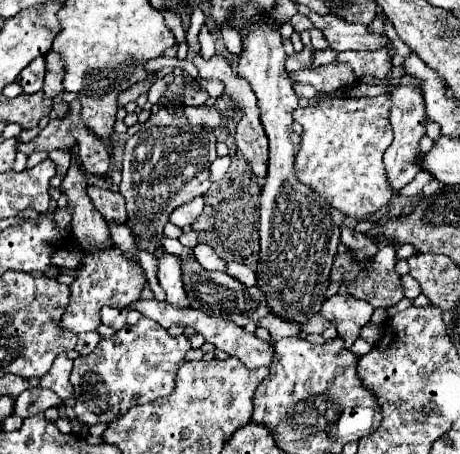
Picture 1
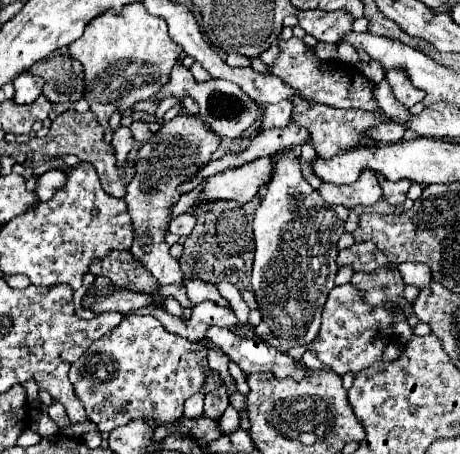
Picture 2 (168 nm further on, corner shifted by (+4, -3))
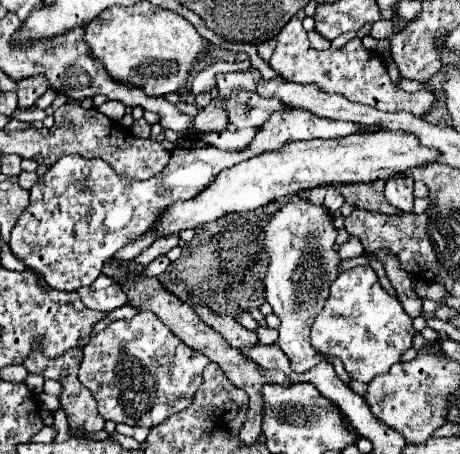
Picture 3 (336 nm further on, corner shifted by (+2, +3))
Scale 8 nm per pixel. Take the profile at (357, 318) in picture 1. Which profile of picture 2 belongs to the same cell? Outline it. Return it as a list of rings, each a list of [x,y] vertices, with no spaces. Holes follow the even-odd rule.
[[[342,284],[342,286],[334,286],[334,290],[328,294],[328,302],[324,306],[324,312],[322,312],[322,328],[320,328],[320,334],[318,338],[308,346],[310,352],[314,352],[318,356],[318,360],[322,360],[324,364],[328,364],[338,376],[344,376],[346,372],[352,372],[352,374],[358,374],[360,370],[366,370],[370,366],[374,366],[376,362],[382,360],[382,352],[384,348],[374,348],[374,342],[382,342],[386,340],[386,346],[390,344],[394,332],[394,316],[392,316],[392,306],[384,304],[384,306],[370,306],[364,302],[360,290],[354,286],[354,284]]]

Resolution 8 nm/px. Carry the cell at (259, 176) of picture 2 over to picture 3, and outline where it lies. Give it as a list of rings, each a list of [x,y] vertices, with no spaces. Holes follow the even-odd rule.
[[[378,130],[372,134],[352,134],[334,140],[308,140],[290,142],[274,152],[264,152],[246,162],[240,162],[226,172],[220,172],[208,188],[190,200],[174,202],[160,214],[160,236],[180,232],[184,228],[194,228],[204,222],[212,222],[228,212],[256,210],[276,198],[290,196],[300,190],[310,190],[314,186],[328,184],[352,184],[352,182],[374,182],[400,176],[410,168],[438,162],[438,152],[426,148],[418,142],[414,134]]]

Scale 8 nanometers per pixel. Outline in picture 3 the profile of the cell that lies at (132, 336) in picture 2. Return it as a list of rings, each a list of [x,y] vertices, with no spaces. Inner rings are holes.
[[[138,312],[130,320],[116,320],[108,324],[102,332],[92,336],[82,350],[84,358],[80,362],[78,380],[92,392],[94,400],[98,402],[100,416],[104,420],[126,422],[130,426],[144,428],[154,428],[162,424],[168,416],[186,410],[202,384],[202,370],[210,362],[206,360],[206,356],[202,356],[202,352],[178,340],[152,312]]]

